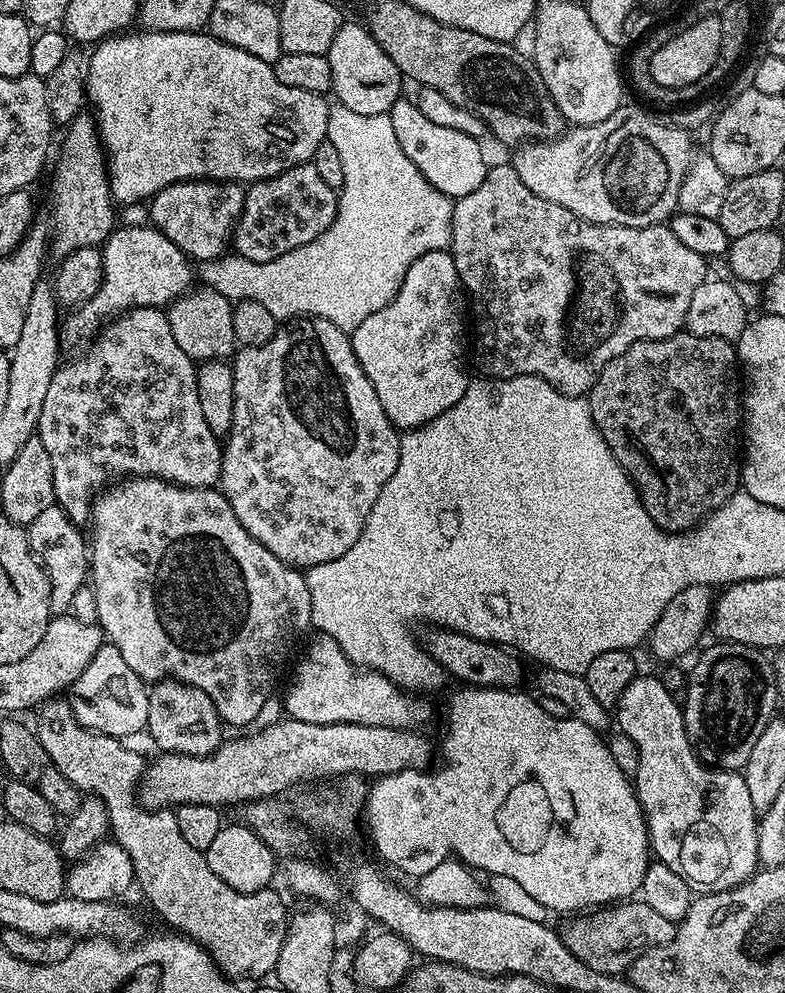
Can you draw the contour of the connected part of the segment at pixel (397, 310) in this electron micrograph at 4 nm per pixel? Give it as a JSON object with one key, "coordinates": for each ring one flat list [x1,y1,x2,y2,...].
{"coordinates":[[451,251,427,252,406,270,406,278,402,278,402,286,391,302,382,306,382,310,374,310,370,318,350,333,354,354,374,386,378,402,382,402,386,418,390,418,397,430,422,427,438,414,450,410,450,406,466,394,470,375,464,365,464,316,466,320,466,296]]}

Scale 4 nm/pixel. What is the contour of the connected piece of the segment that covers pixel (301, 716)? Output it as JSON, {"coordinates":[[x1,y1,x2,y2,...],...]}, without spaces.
{"coordinates":[[317,631,316,636,308,640,304,649,299,649,295,657,296,665,292,668,292,677,284,688,284,708,289,717,298,722,314,722,315,724,369,724,370,726,386,726,387,728,403,728,405,730,428,730,436,720,436,712,424,700,415,700,415,695,387,680,383,672,374,672,357,668,349,662,342,646,334,642,326,633]]}

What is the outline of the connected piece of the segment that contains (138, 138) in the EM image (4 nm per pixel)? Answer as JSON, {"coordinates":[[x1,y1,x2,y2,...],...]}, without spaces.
{"coordinates":[[204,30,195,32,135,31,109,36,107,40,100,41,91,49,92,57,89,55,86,60,86,100,90,108,92,104,91,111,94,113,96,131,100,134,100,143,104,145,108,184,112,187,113,201,124,206,144,202,161,192,166,186,183,180,209,179,243,182,245,185,255,184,258,180,274,178,280,172,290,170,299,164,309,163,314,150,318,150,320,143,326,139,329,101,324,101,327,99,319,92,297,90,294,86,286,86,283,82,278,82,272,65,262,62,262,58,254,54,246,54,246,50,238,50,238,46,230,46]]}

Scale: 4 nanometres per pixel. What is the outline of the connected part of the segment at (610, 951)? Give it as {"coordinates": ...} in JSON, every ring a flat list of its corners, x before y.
{"coordinates":[[639,898,593,911,591,914,576,914,558,931,566,950,578,958,578,962,586,962,592,972,601,972,611,976,627,973,628,968,646,950,666,946,676,933,677,921,662,918,651,906,646,906]]}

